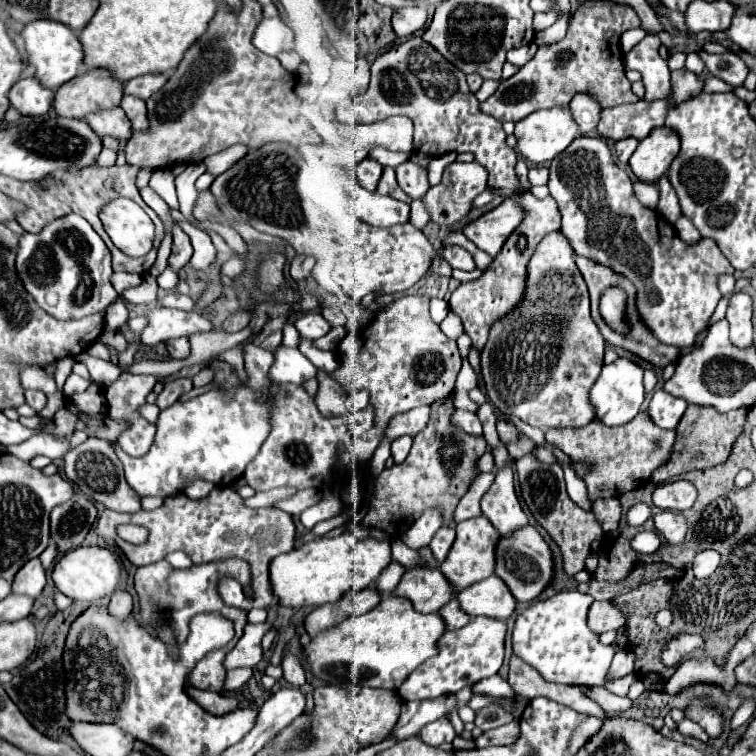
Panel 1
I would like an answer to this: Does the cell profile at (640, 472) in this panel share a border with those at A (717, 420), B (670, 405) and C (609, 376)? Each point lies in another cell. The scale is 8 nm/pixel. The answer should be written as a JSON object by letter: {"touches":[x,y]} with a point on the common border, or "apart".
{"A":{"touches":[668,458]},"B":{"touches":[657,424]},"C":{"touches":[618,424]}}

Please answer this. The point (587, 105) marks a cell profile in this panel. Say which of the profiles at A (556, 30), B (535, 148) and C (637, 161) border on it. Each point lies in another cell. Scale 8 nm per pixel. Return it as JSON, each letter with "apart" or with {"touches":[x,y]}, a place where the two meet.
{"A":"apart","B":{"touches":[575,119]},"C":"apart"}

